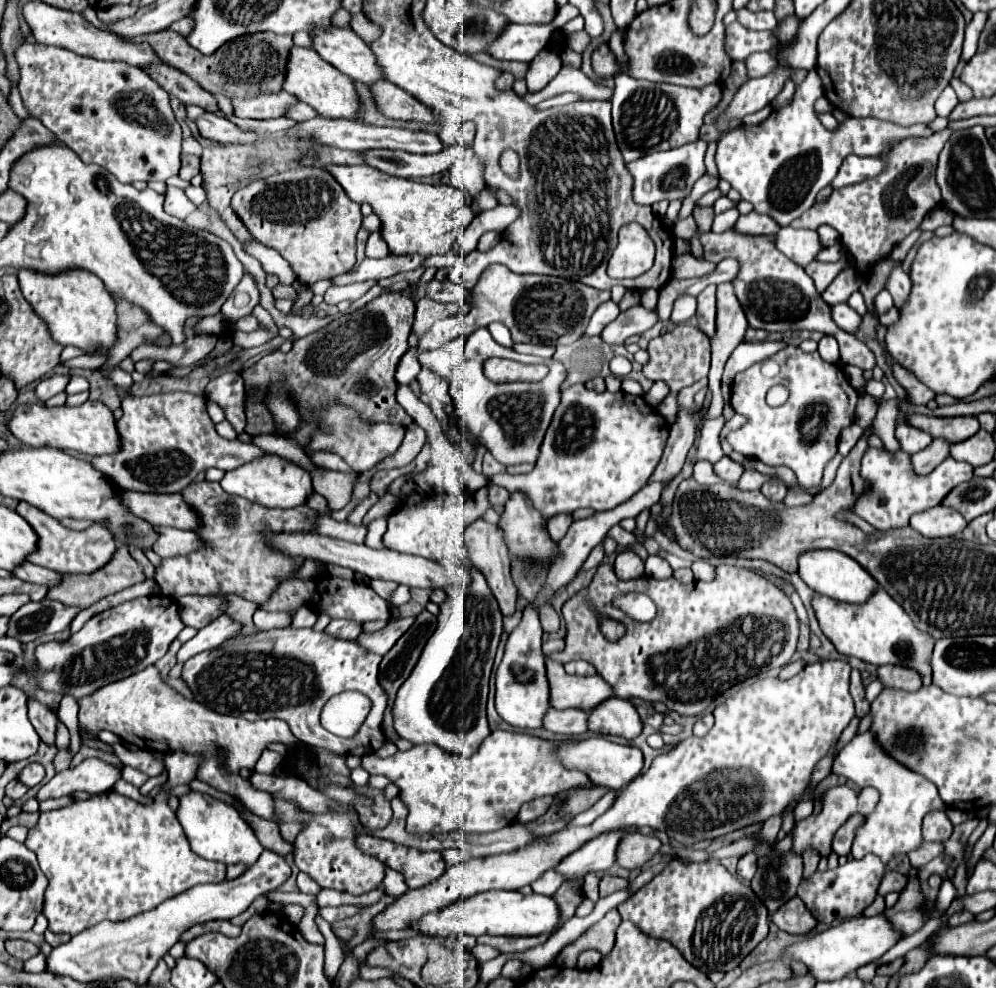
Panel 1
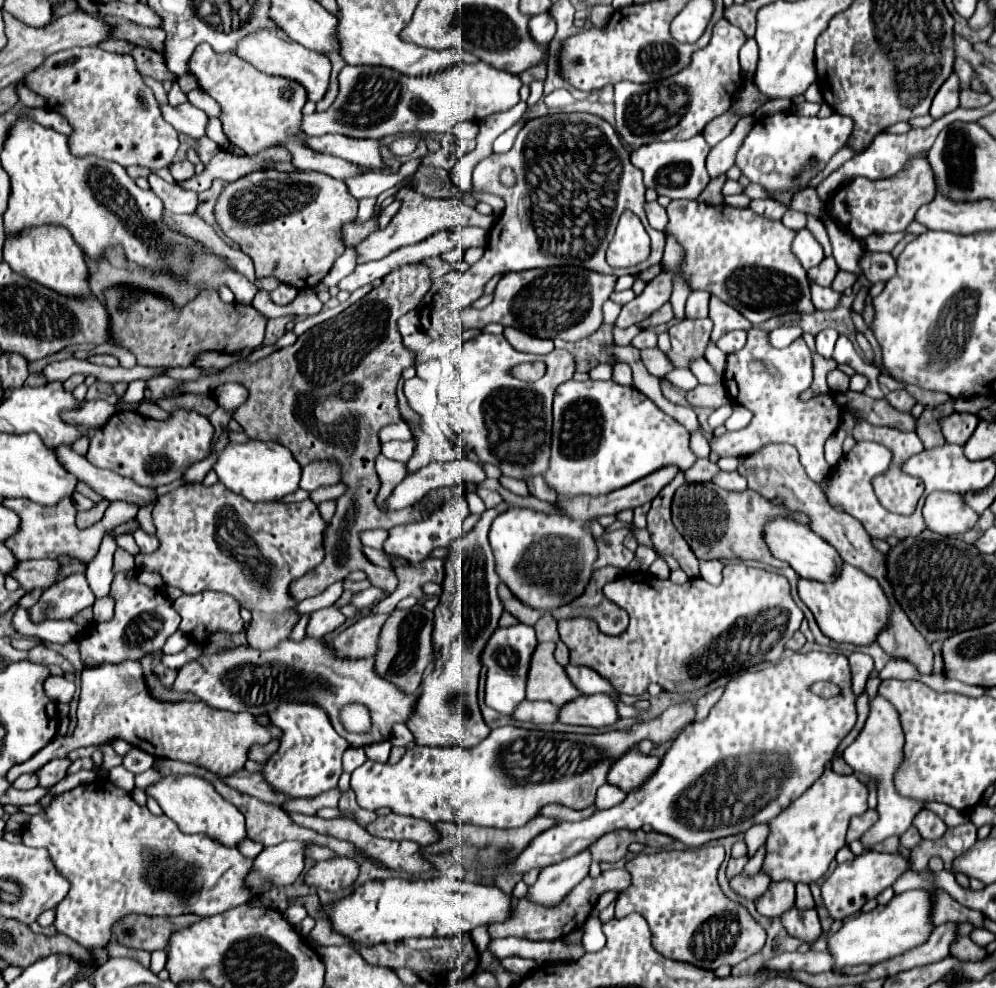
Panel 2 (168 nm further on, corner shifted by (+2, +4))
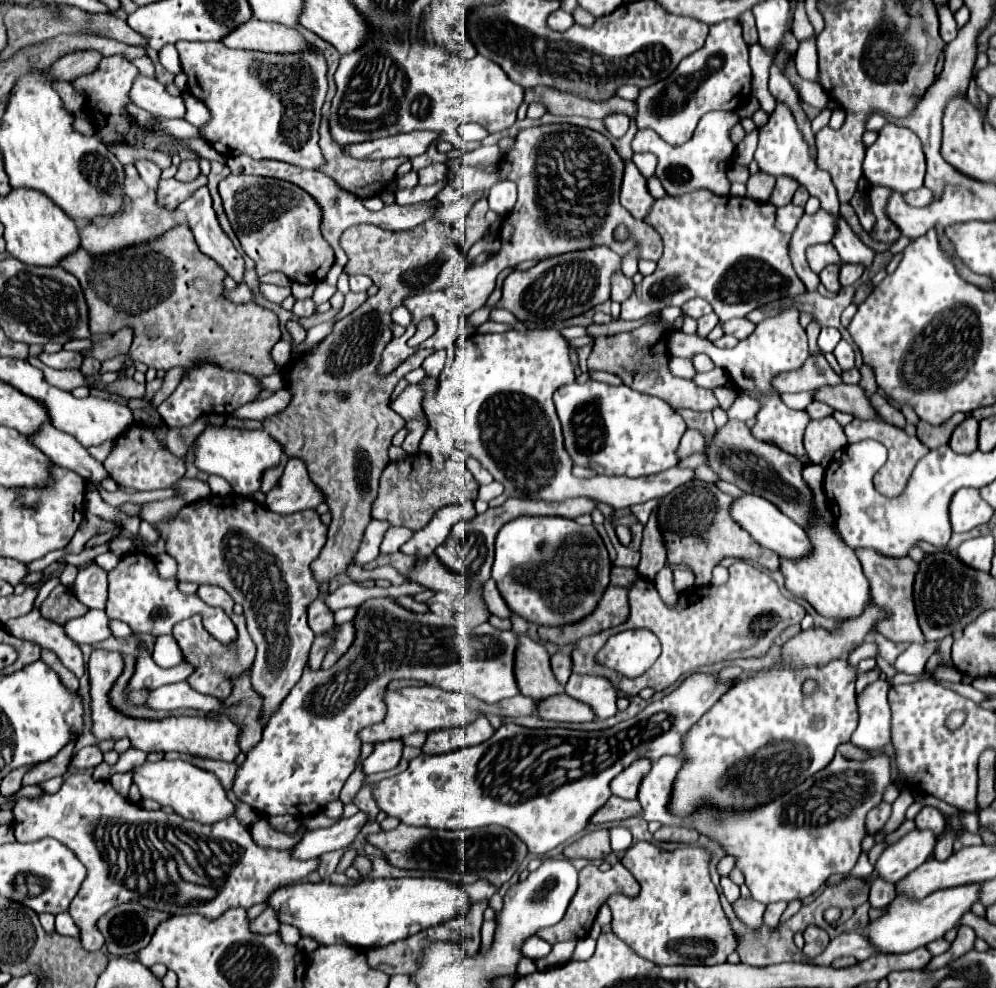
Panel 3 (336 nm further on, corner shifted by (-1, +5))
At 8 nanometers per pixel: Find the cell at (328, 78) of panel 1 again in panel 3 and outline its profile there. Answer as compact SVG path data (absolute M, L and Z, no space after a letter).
M251 18L249 22L235 28L229 36L223 38L227 48L235 50L255 50L271 54L291 54L291 52L309 52L315 50L297 30Z

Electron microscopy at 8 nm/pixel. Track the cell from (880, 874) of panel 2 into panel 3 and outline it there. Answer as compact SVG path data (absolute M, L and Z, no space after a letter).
M913 830L899 842L891 844L875 862L879 878L897 884L903 876L919 868L935 846L935 834L931 830Z

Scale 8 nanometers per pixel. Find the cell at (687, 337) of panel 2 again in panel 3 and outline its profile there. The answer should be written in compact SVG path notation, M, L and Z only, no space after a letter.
M713 312L707 314L707 316L701 316L701 318L697 320L697 336L705 338L705 336L717 326L717 322L719 322L719 318L717 318Z

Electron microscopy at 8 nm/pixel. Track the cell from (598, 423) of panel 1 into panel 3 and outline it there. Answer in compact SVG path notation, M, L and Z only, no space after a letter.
M587 380L583 384L571 382L567 386L561 386L553 394L553 402L557 406L557 416L563 426L565 450L569 452L573 464L577 466L587 466L595 470L597 474L605 474L605 476L639 478L639 476L659 474L679 464L677 448L679 448L681 436L687 430L687 424L681 418L681 414L677 414L671 406L667 406L663 400L655 396L635 392L627 386L609 386L605 382Z

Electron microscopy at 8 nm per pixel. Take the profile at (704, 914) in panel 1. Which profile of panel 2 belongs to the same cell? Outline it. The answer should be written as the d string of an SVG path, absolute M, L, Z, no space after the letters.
M704 845L698 849L684 849L684 851L658 851L652 855L636 855L634 859L626 861L626 869L632 875L632 885L622 891L616 899L616 917L626 917L630 913L640 913L650 927L652 933L652 947L674 961L692 963L702 969L718 969L720 965L736 965L764 947L766 933L764 929L750 917L750 913L736 901L724 897L716 873L720 863L724 861L724 847L722 845Z

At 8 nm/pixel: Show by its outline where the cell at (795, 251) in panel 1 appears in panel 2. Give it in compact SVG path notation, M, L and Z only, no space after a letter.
M808 229L798 231L798 235L796 235L794 243L792 243L792 249L794 249L794 253L800 259L804 269L816 267L824 259L820 243L812 237L812 233L808 233Z

